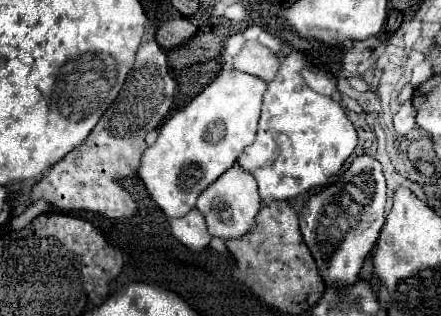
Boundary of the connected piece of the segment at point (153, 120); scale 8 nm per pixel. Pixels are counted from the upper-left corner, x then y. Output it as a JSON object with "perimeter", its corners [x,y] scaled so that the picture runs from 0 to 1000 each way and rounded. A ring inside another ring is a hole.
{"perimeter":[[[333,127],[315,146],[311,190],[288,234],[288,253],[265,304],[265,316],[238,348],[220,399],[206,411],[197,443],[179,468],[161,475],[143,506],[134,506],[70,601],[70,633],[107,633],[143,671],[197,665],[229,677],[238,690],[288,690],[311,671],[311,639],[297,614],[265,576],[270,551],[302,551],[315,494],[324,487],[329,430],[356,405],[397,329],[401,259],[383,234],[379,171],[351,133]]]}

